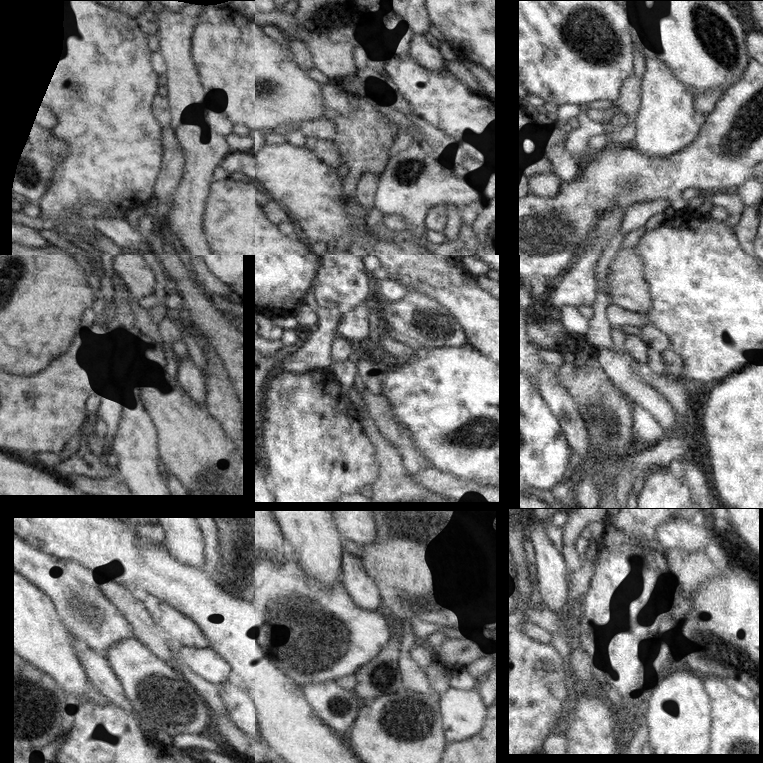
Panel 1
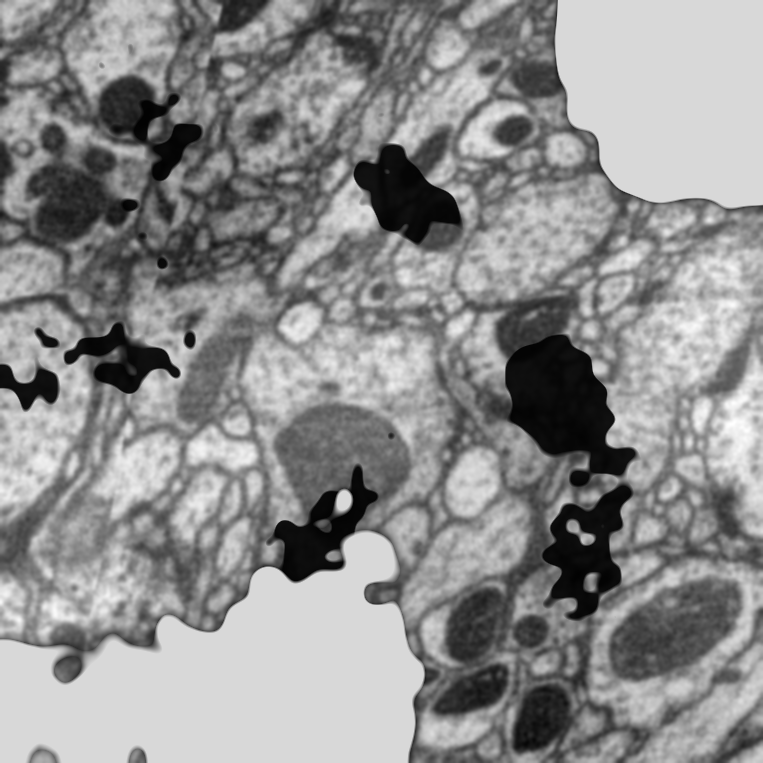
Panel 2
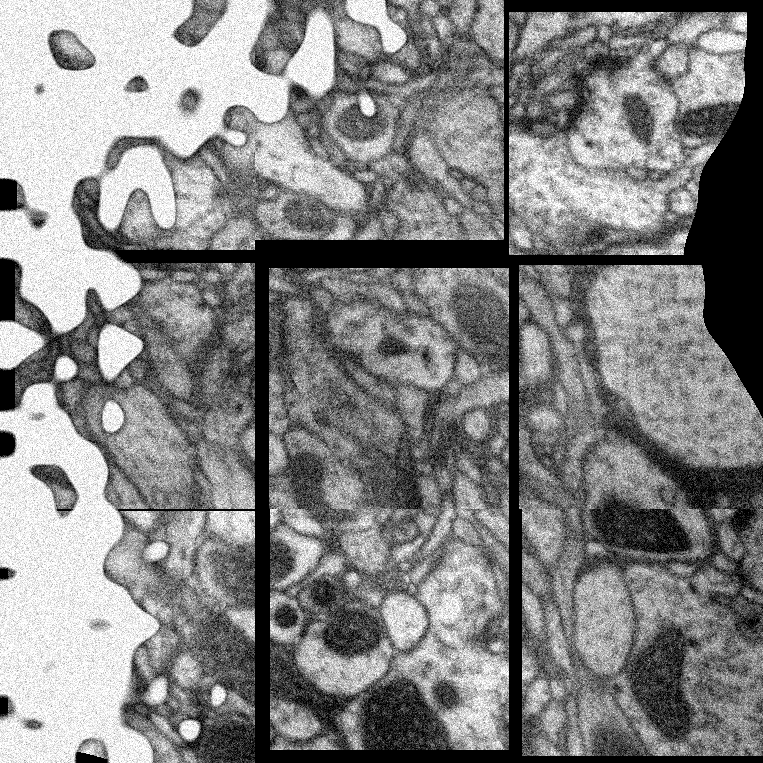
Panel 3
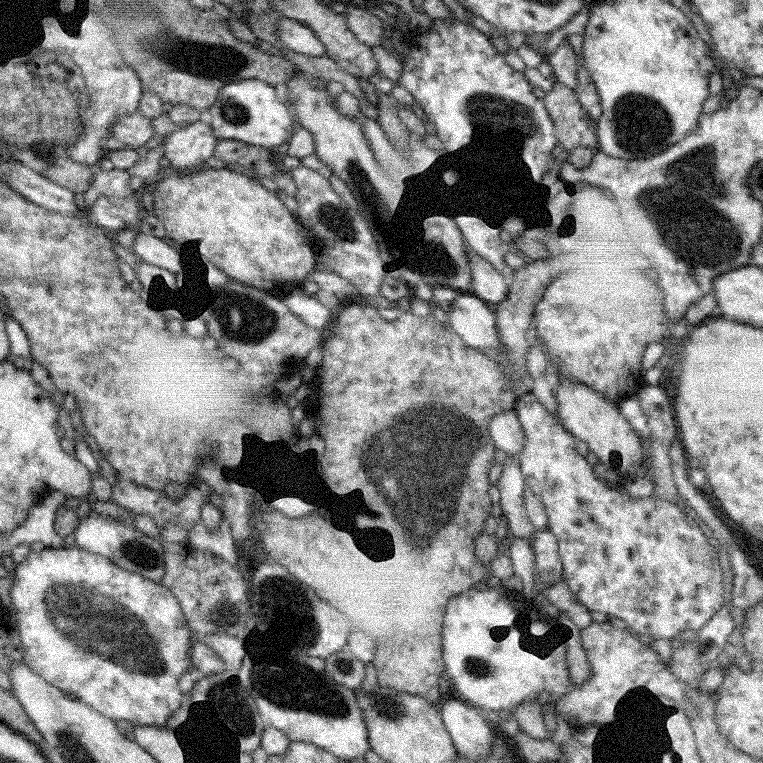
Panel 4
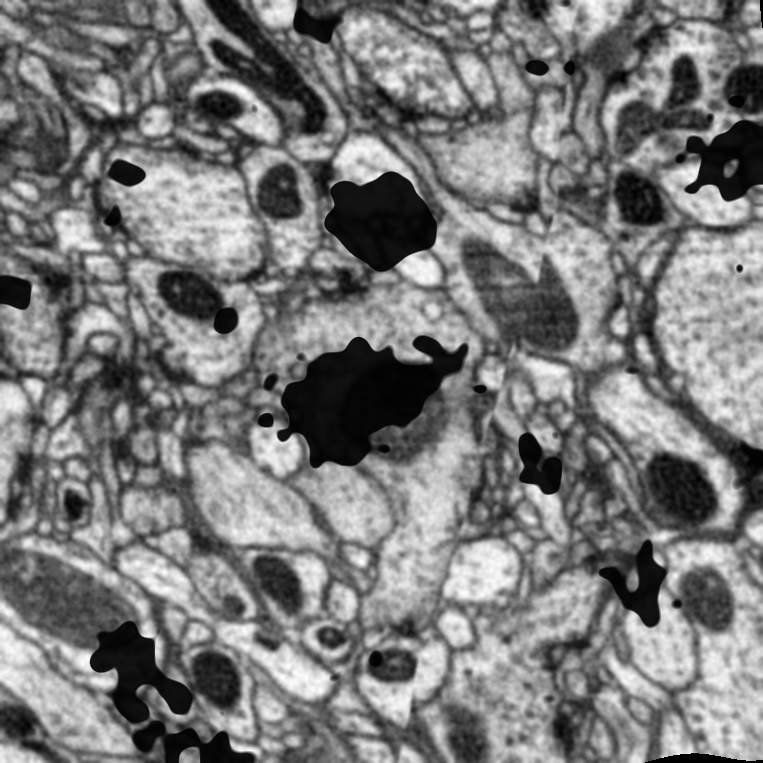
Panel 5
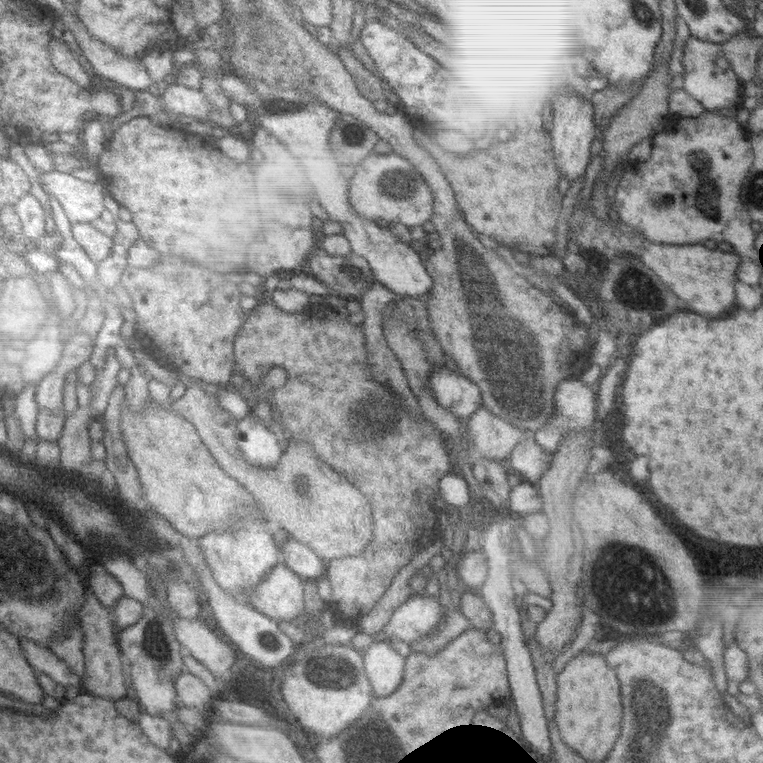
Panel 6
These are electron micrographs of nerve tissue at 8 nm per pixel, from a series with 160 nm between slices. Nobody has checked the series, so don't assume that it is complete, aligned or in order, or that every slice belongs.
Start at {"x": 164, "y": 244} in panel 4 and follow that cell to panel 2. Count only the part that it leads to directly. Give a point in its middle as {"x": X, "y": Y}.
{"x": 629, "y": 260}

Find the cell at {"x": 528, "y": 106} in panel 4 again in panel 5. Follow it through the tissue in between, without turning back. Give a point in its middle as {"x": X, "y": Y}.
{"x": 412, "y": 69}

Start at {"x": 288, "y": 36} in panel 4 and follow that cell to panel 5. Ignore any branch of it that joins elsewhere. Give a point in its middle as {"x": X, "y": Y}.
{"x": 277, "y": 11}

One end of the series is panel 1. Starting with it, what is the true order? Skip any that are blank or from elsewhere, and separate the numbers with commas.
1, 3, 6, 5, 2, 4

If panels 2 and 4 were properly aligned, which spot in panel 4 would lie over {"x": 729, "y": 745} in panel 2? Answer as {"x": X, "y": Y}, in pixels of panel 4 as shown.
{"x": 30, "y": 730}

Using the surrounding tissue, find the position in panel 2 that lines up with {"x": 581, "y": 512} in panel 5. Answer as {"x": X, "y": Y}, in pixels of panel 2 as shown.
{"x": 181, "y": 596}

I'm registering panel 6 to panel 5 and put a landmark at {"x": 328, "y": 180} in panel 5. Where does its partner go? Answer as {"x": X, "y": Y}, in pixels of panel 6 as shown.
{"x": 341, "y": 190}

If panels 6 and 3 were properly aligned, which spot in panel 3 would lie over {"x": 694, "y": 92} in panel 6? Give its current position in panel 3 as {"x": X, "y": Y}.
{"x": 616, "y": 30}

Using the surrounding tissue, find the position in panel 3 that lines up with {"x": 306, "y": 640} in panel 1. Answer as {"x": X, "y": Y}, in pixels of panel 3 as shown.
{"x": 232, "y": 572}

